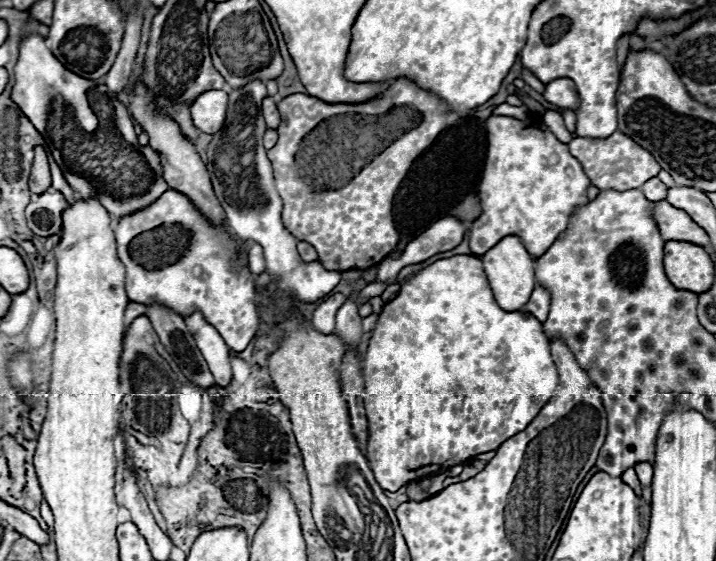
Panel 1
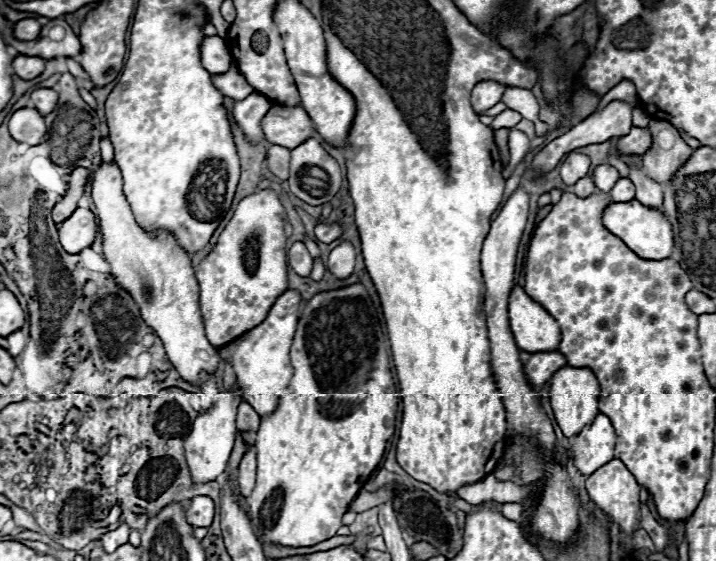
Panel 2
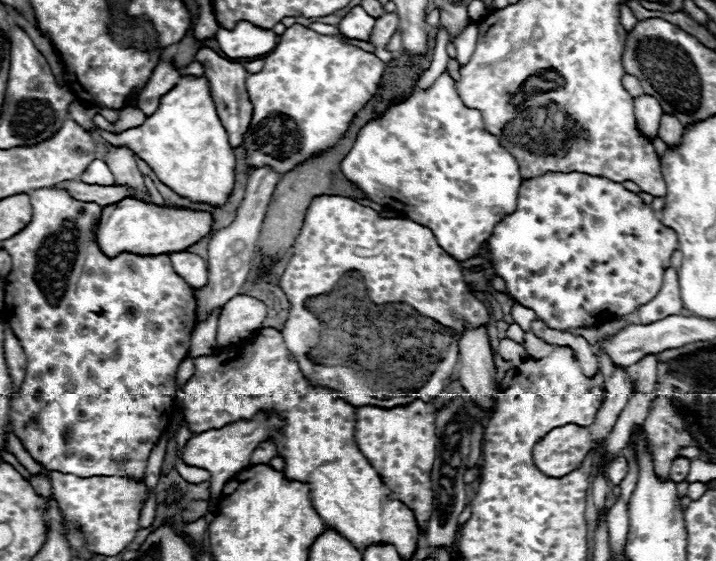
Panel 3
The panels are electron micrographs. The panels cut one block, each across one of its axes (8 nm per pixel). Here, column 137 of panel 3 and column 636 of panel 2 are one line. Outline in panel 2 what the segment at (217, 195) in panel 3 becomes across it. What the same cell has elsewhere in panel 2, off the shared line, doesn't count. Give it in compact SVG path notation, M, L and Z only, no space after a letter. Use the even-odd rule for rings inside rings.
M634 126L628 136L618 138L616 150L620 154L636 154L636 156L640 156L650 148L650 144L652 144L652 138L650 138L648 128L636 128Z

